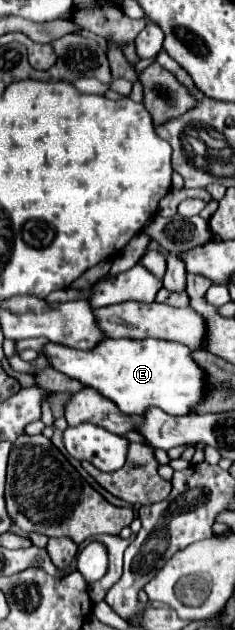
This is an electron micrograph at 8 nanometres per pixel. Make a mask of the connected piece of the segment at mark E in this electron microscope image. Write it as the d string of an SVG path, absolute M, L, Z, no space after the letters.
M101 340L91 350L71 350L61 344L47 342L41 352L49 366L85 386L95 388L101 396L109 398L125 414L143 414L143 410L157 406L173 416L187 416L189 410L203 400L205 374L199 364L189 356L191 350L179 342L167 340Z

